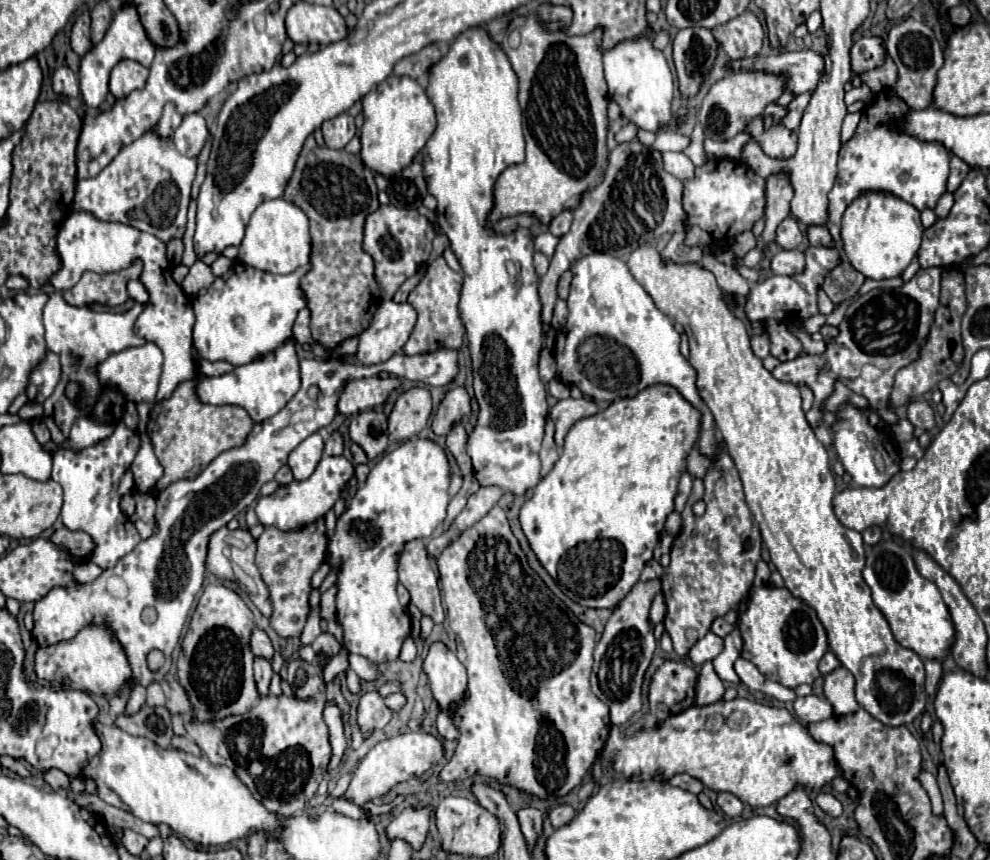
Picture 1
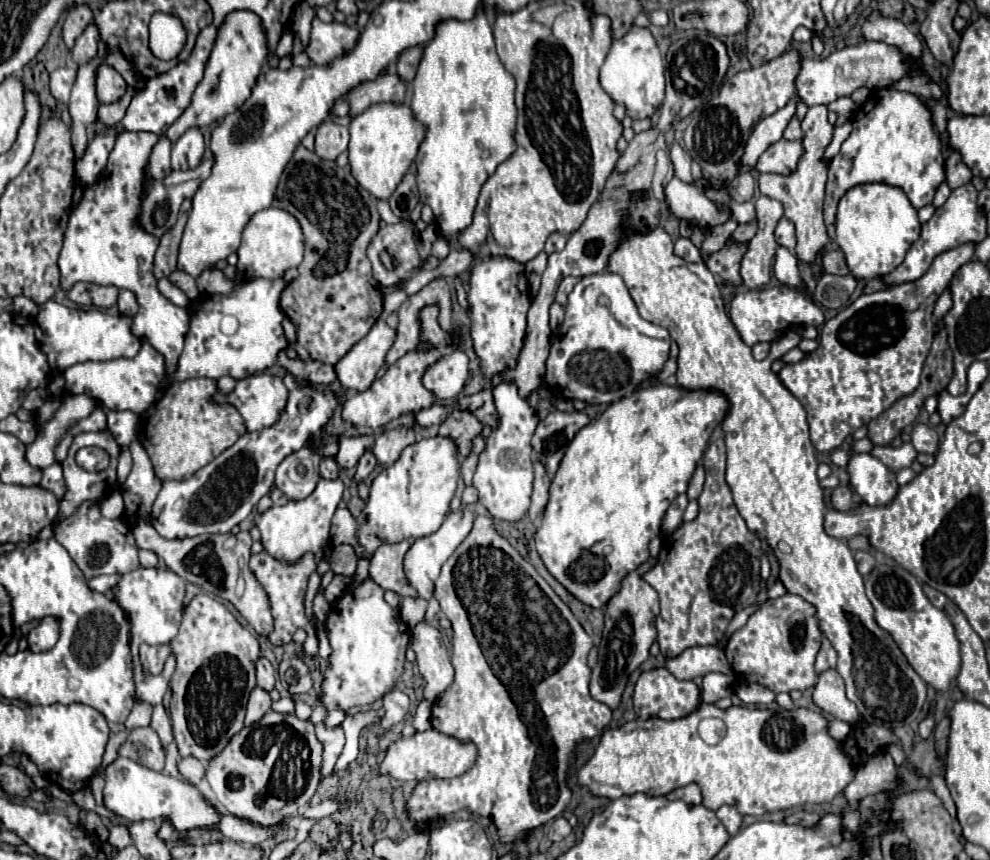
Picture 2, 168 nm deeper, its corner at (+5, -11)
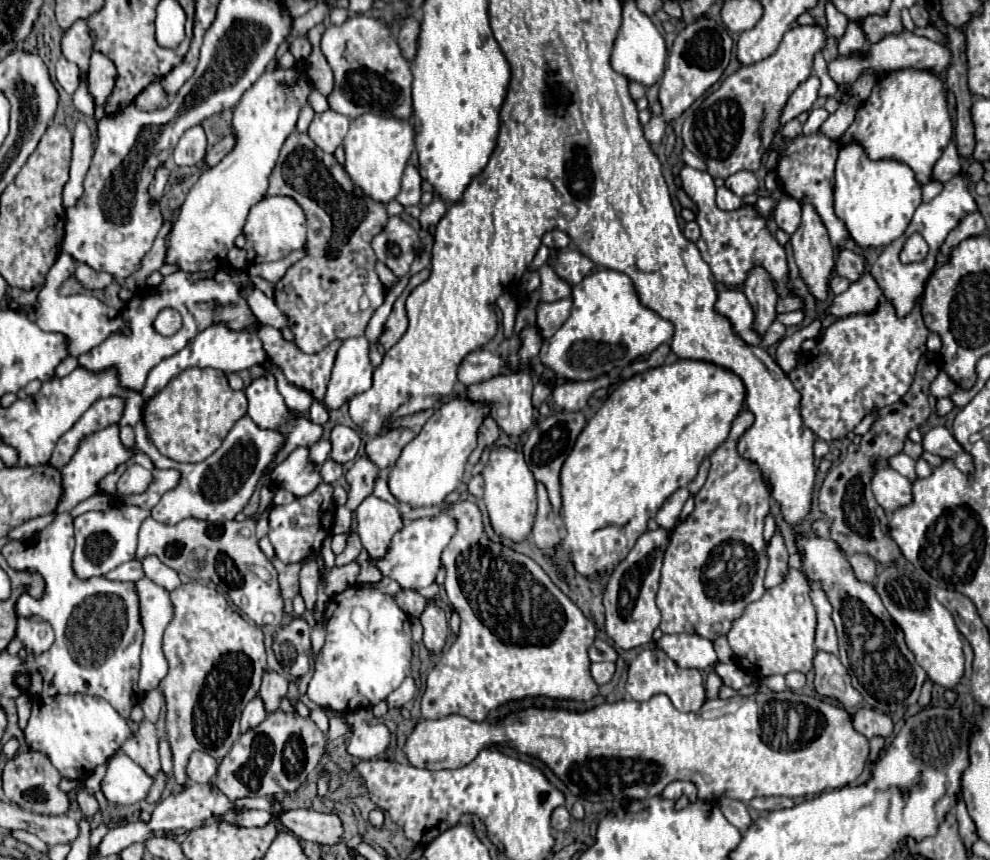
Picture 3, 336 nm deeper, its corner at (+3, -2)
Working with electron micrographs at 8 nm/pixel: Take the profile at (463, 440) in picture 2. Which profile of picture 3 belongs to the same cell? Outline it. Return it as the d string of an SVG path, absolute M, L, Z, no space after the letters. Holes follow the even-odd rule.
M485 417L485 419L483 419L483 423L481 423L481 427L479 427L477 447L475 447L475 451L471 453L469 463L471 463L471 465L475 465L475 463L479 461L479 457L481 457L483 447L485 447L485 445L491 445L497 437L499 437L499 427L497 427L497 423L495 423L491 417Z

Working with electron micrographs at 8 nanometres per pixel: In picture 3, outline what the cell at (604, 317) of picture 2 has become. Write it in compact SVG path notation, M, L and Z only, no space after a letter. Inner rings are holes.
M599 269L573 285L571 315L541 347L541 363L565 381L593 381L655 351L673 337L673 325L641 305L631 279L615 269Z

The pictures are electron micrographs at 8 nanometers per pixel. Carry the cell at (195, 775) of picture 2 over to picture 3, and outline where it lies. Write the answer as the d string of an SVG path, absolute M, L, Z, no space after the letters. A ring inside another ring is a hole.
M193 751L189 757L189 765L187 765L187 777L195 783L209 783L213 779L213 775L217 773L217 761L203 753L203 751Z

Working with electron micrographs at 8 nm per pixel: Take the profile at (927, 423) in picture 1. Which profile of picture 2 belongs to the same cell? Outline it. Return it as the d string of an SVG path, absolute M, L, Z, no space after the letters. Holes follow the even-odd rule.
M915 424L913 432L911 432L911 444L915 446L917 452L935 454L937 446L939 446L939 436L937 436L937 432L931 426Z

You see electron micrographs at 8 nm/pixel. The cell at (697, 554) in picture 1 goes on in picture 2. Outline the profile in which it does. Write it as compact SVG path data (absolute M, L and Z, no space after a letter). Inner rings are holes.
M721 428L715 430L711 444L705 450L703 466L707 480L697 498L697 518L683 522L671 536L663 538L657 564L645 574L645 580L657 590L661 600L657 642L661 654L667 658L677 656L691 646L717 644L731 618L753 604L761 590L761 540L739 516L725 482L725 440Z

